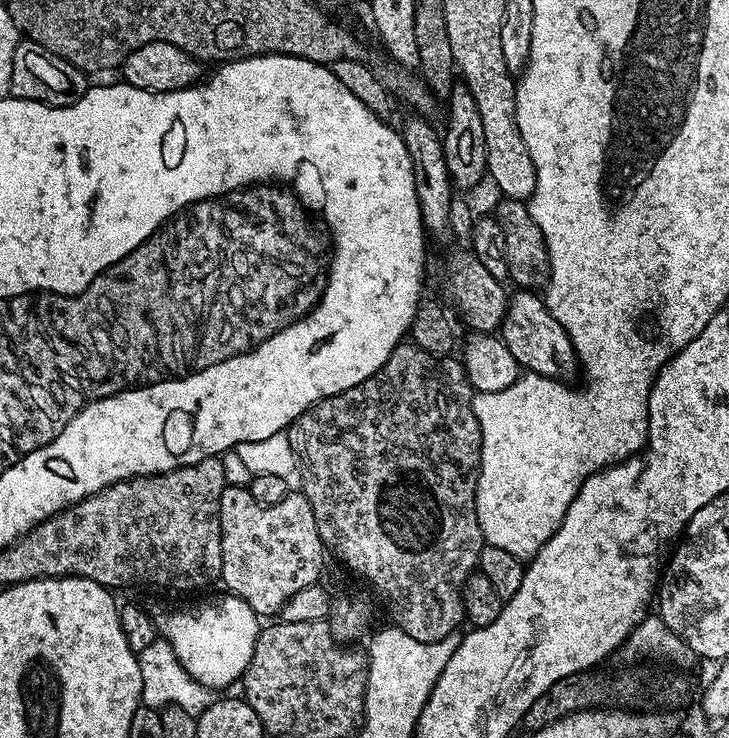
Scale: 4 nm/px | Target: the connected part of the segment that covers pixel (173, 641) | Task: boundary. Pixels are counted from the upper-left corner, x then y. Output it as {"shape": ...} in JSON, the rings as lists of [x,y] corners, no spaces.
{"shape":[[[224,594],[221,600],[172,612],[162,620],[162,636],[174,650],[180,665],[208,688],[228,688],[244,675],[262,631],[261,617],[242,598]]]}

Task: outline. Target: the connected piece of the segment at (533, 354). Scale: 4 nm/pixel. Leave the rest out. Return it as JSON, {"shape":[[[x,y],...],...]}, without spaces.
{"shape":[[[516,290],[509,295],[508,309],[504,315],[503,322],[500,323],[498,335],[503,340],[506,350],[514,354],[514,358],[520,364],[521,369],[536,372],[540,376],[548,376],[552,380],[571,381],[571,376],[578,372],[578,361],[576,351],[566,334],[566,330],[554,314],[545,306],[543,299],[532,290]]]}

